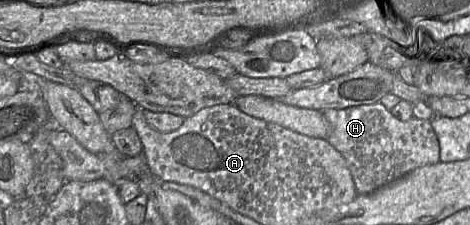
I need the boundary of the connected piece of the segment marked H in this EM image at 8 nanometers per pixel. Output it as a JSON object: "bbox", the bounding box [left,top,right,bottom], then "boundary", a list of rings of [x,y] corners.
{"bbox":[319,102,440,194],"boundary":[[[380,102],[345,109],[319,111],[323,112],[331,125],[331,133],[327,142],[339,151],[346,160],[358,194],[372,193],[405,176],[416,168],[436,164],[440,161],[439,142],[430,120],[422,120],[413,116],[407,121],[400,121]]]}

